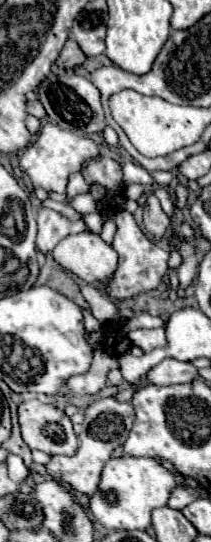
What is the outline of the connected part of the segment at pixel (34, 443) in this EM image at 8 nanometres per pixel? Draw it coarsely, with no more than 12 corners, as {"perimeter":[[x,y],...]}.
{"perimeter":[[31,399],[19,423],[31,449],[75,455],[79,439],[61,409]]}

